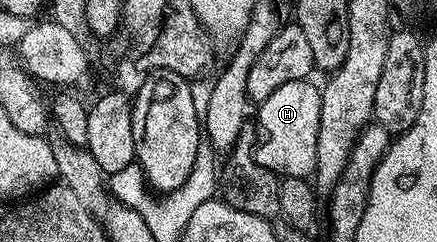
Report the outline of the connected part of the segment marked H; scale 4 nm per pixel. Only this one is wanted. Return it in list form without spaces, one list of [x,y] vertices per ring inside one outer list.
[[[311,79],[295,80],[294,82],[286,82],[286,86],[278,86],[278,90],[274,90],[274,94],[270,94],[270,98],[259,101],[256,112],[256,132],[254,131],[254,155],[257,162],[266,170],[276,173],[277,177],[285,176],[303,176],[311,177],[316,170],[316,155],[318,154],[318,118],[320,117],[320,88],[312,85]]]

